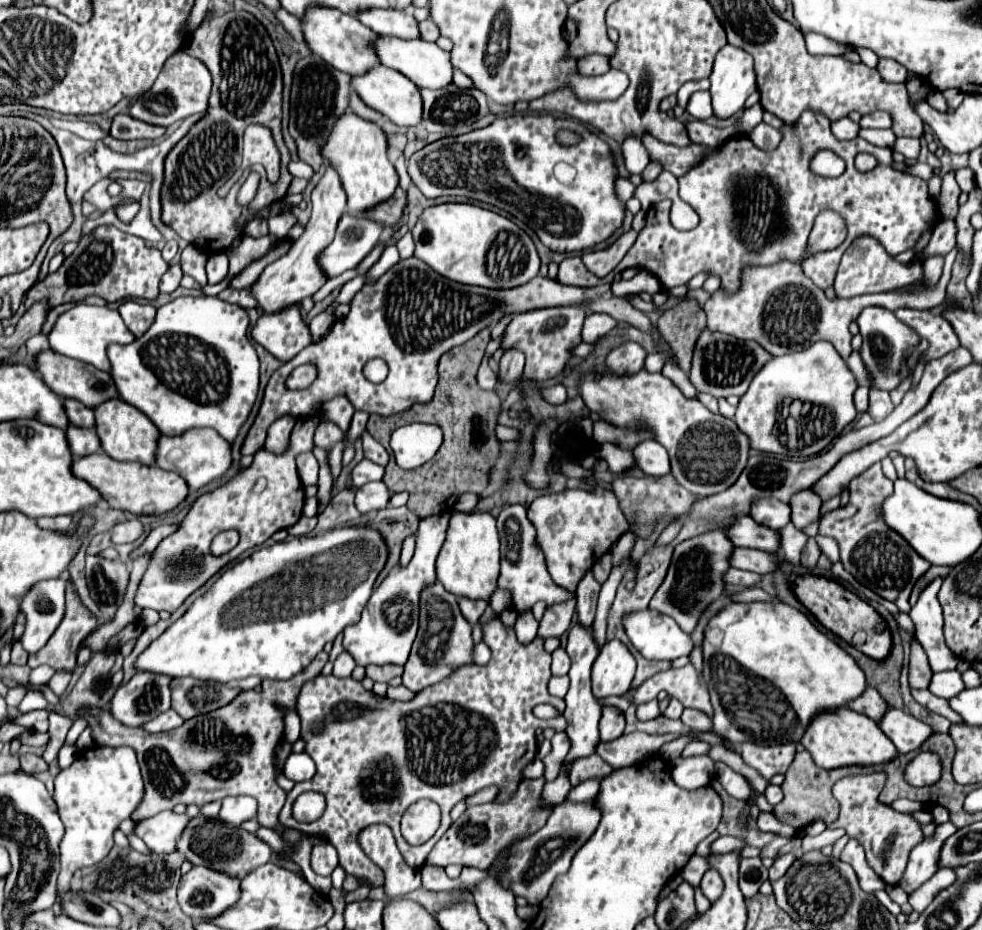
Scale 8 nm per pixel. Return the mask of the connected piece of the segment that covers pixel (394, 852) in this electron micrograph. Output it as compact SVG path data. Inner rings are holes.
M372 824L364 830L360 830L358 844L366 852L366 856L384 870L384 874L386 874L384 892L390 898L402 898L402 896L410 894L412 890L420 888L420 884L422 884L420 870L406 866L400 850L396 846L394 834L388 826Z

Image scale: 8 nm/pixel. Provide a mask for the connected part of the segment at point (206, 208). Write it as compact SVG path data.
M242 10L240 14L222 14L206 18L194 30L190 44L184 50L208 66L214 78L214 86L210 94L208 114L190 128L188 136L184 136L166 158L166 170L164 170L166 178L162 186L162 218L166 224L174 228L174 232L182 240L196 244L206 254L216 254L228 250L228 246L232 246L232 242L246 230L246 224L244 226L238 224L242 208L236 204L236 197L250 172L257 172L257 168L245 170L224 200L216 194L216 188L222 186L240 166L242 134L248 124L260 122L272 128L276 136L276 146L282 152L280 180L272 184L267 181L266 175L261 175L256 198L250 204L250 212L256 214L262 208L270 206L272 202L284 198L292 182L292 174L288 172L290 150L286 148L280 130L282 88L284 88L282 70L266 28L246 10Z

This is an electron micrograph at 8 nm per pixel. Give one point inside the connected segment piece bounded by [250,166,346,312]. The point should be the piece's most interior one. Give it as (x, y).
(296, 275)

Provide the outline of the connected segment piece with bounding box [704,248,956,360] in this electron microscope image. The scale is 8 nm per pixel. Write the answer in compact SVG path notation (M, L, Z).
M956 248L944 258L944 274L940 282L930 290L916 290L906 294L884 292L884 294L864 294L848 300L828 300L824 290L820 290L810 278L804 276L800 264L794 262L778 262L764 268L746 268L742 288L736 294L724 294L722 290L714 292L710 300L704 304L704 312L708 316L708 330L724 332L736 336L740 340L756 340L764 350L772 356L782 356L794 350L808 348L816 340L828 340L834 344L838 354L846 360L852 352L850 340L852 334L848 324L858 318L864 306L884 306L888 310L898 308L918 308L928 310L946 300L946 286L950 280L952 264L956 260Z

